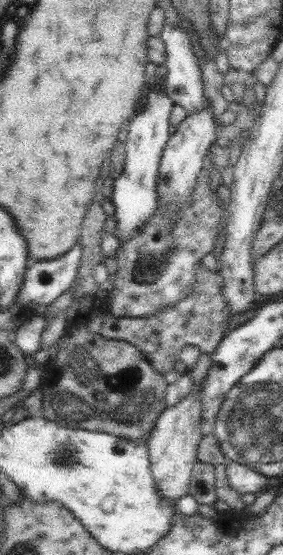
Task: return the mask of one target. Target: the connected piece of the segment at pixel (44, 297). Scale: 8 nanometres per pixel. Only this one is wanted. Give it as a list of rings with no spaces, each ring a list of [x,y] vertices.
[[[76,242],[76,244],[74,244],[74,246],[62,256],[30,263],[25,273],[22,289],[18,291],[17,303],[22,307],[24,315],[43,315],[47,312],[48,306],[72,286],[79,270],[82,253],[82,244]]]

